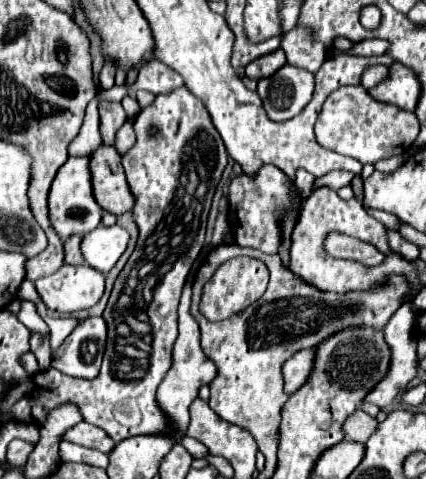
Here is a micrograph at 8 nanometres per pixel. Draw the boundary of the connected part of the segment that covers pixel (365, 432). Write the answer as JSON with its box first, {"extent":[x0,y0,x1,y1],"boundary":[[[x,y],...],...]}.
{"extent":[343,412,377,442],"boundary":[[[355,412],[343,426],[345,430],[345,438],[353,440],[353,442],[367,442],[371,438],[371,434],[377,428],[377,418],[365,414],[365,412]]]}

